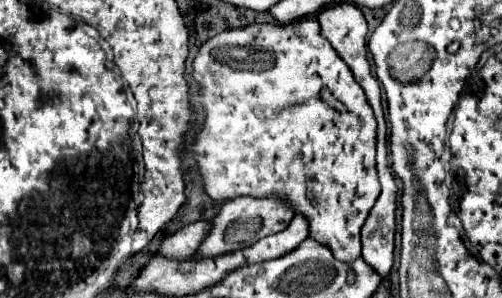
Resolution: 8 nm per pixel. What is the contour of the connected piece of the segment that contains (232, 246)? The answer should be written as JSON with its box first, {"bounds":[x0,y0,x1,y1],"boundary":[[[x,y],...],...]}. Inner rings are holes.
{"bounds":[193,197,293,259],"boundary":[[[237,197],[235,201],[227,201],[219,209],[219,213],[209,219],[207,237],[195,251],[193,259],[219,257],[225,253],[233,253],[237,249],[245,249],[245,247],[257,243],[261,237],[283,231],[291,219],[293,219],[291,213],[287,213],[287,209],[283,209],[283,205],[279,205],[279,201],[271,201],[271,197],[267,201],[255,201],[255,197]]]}

